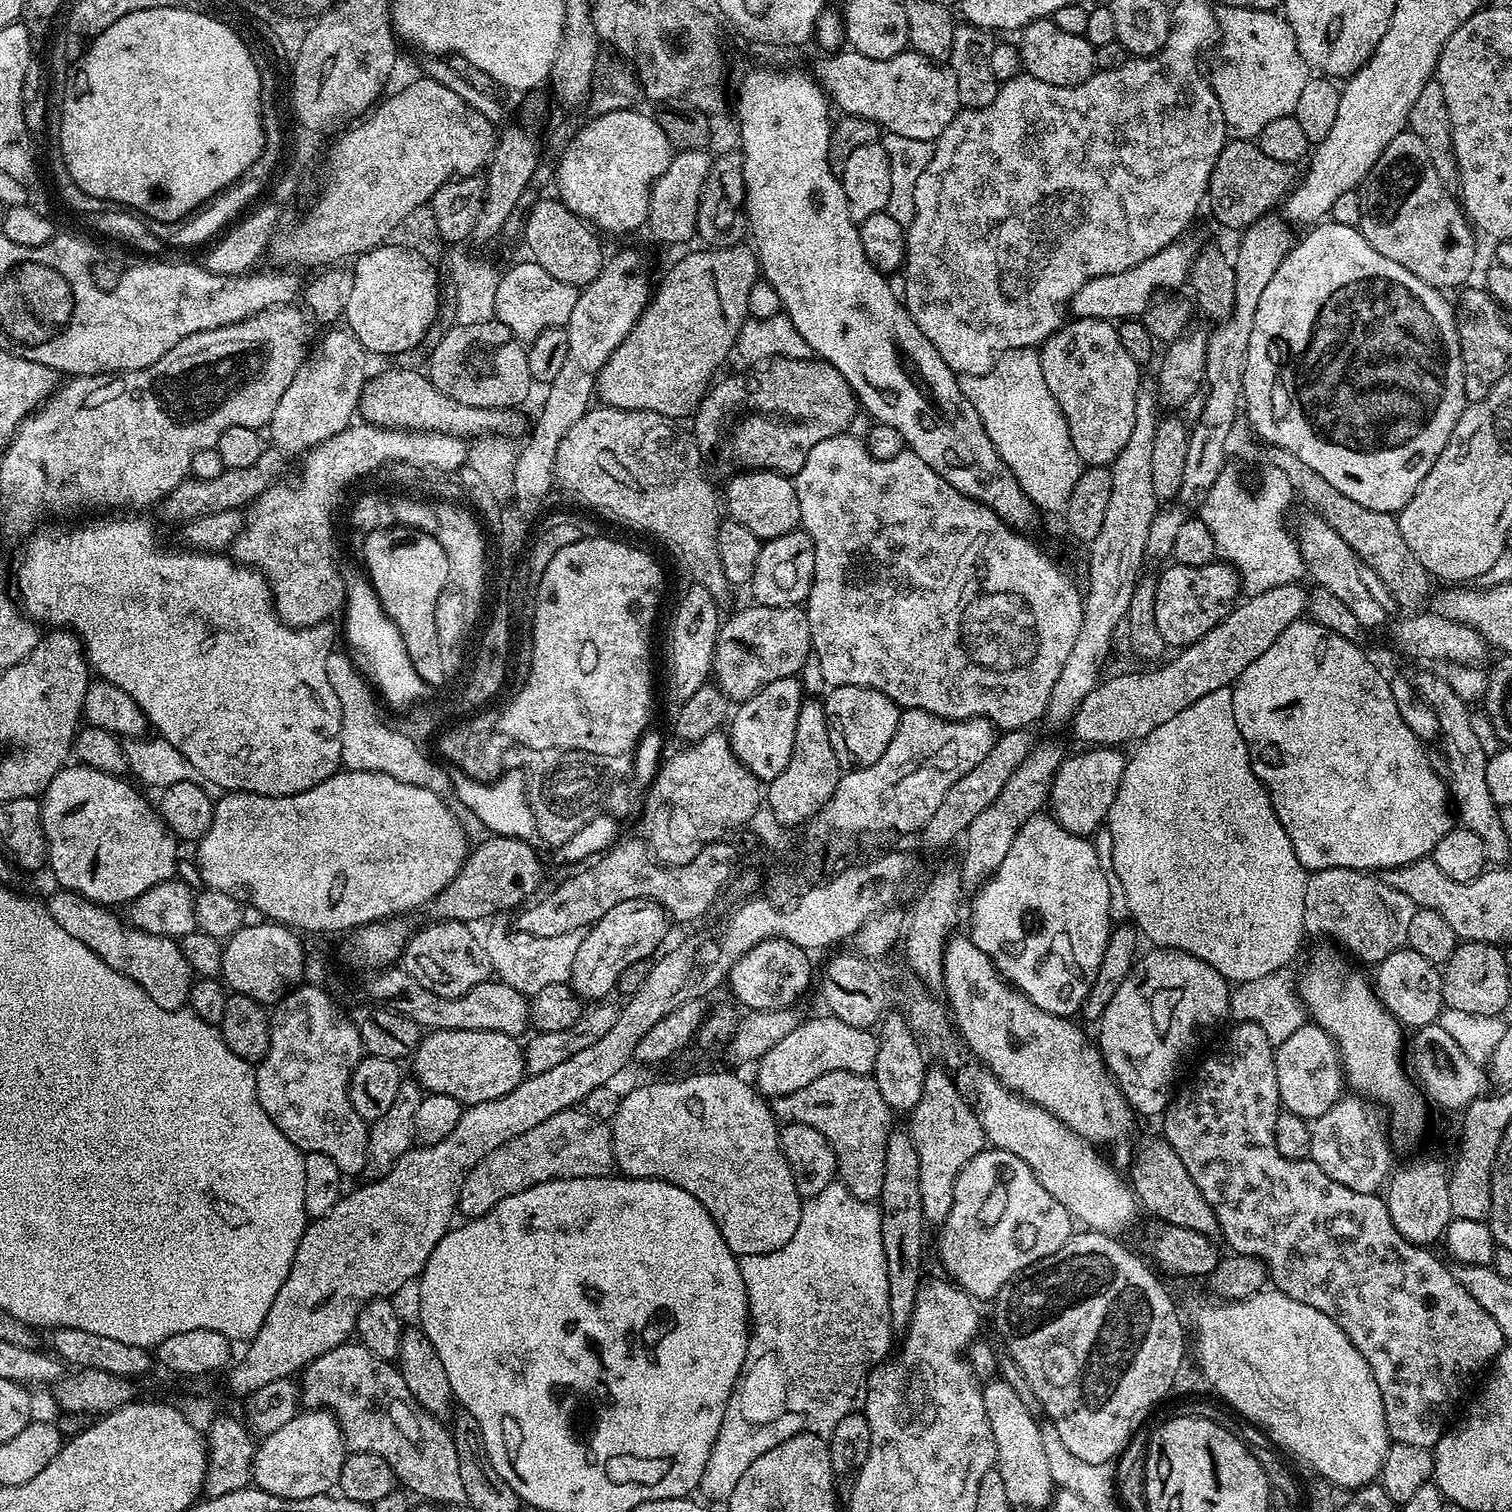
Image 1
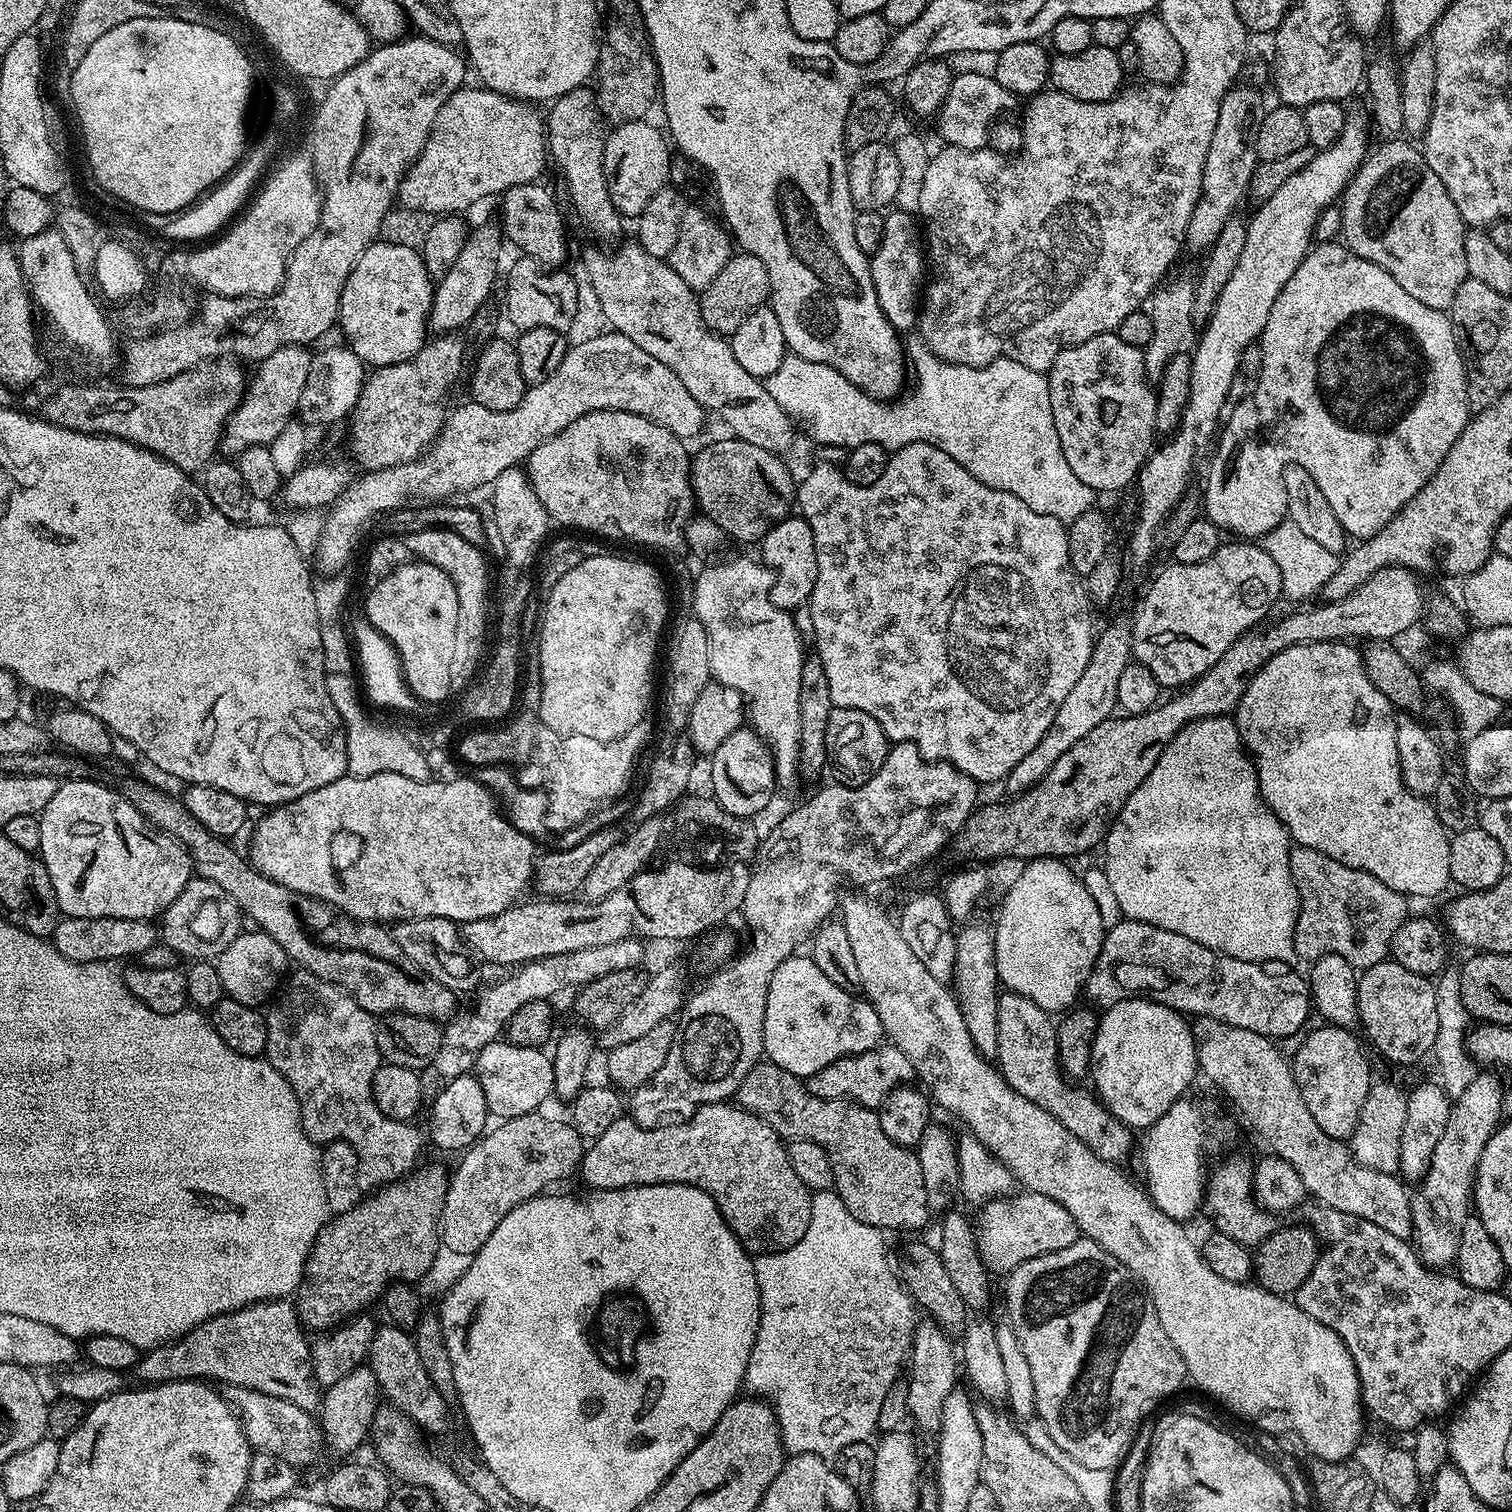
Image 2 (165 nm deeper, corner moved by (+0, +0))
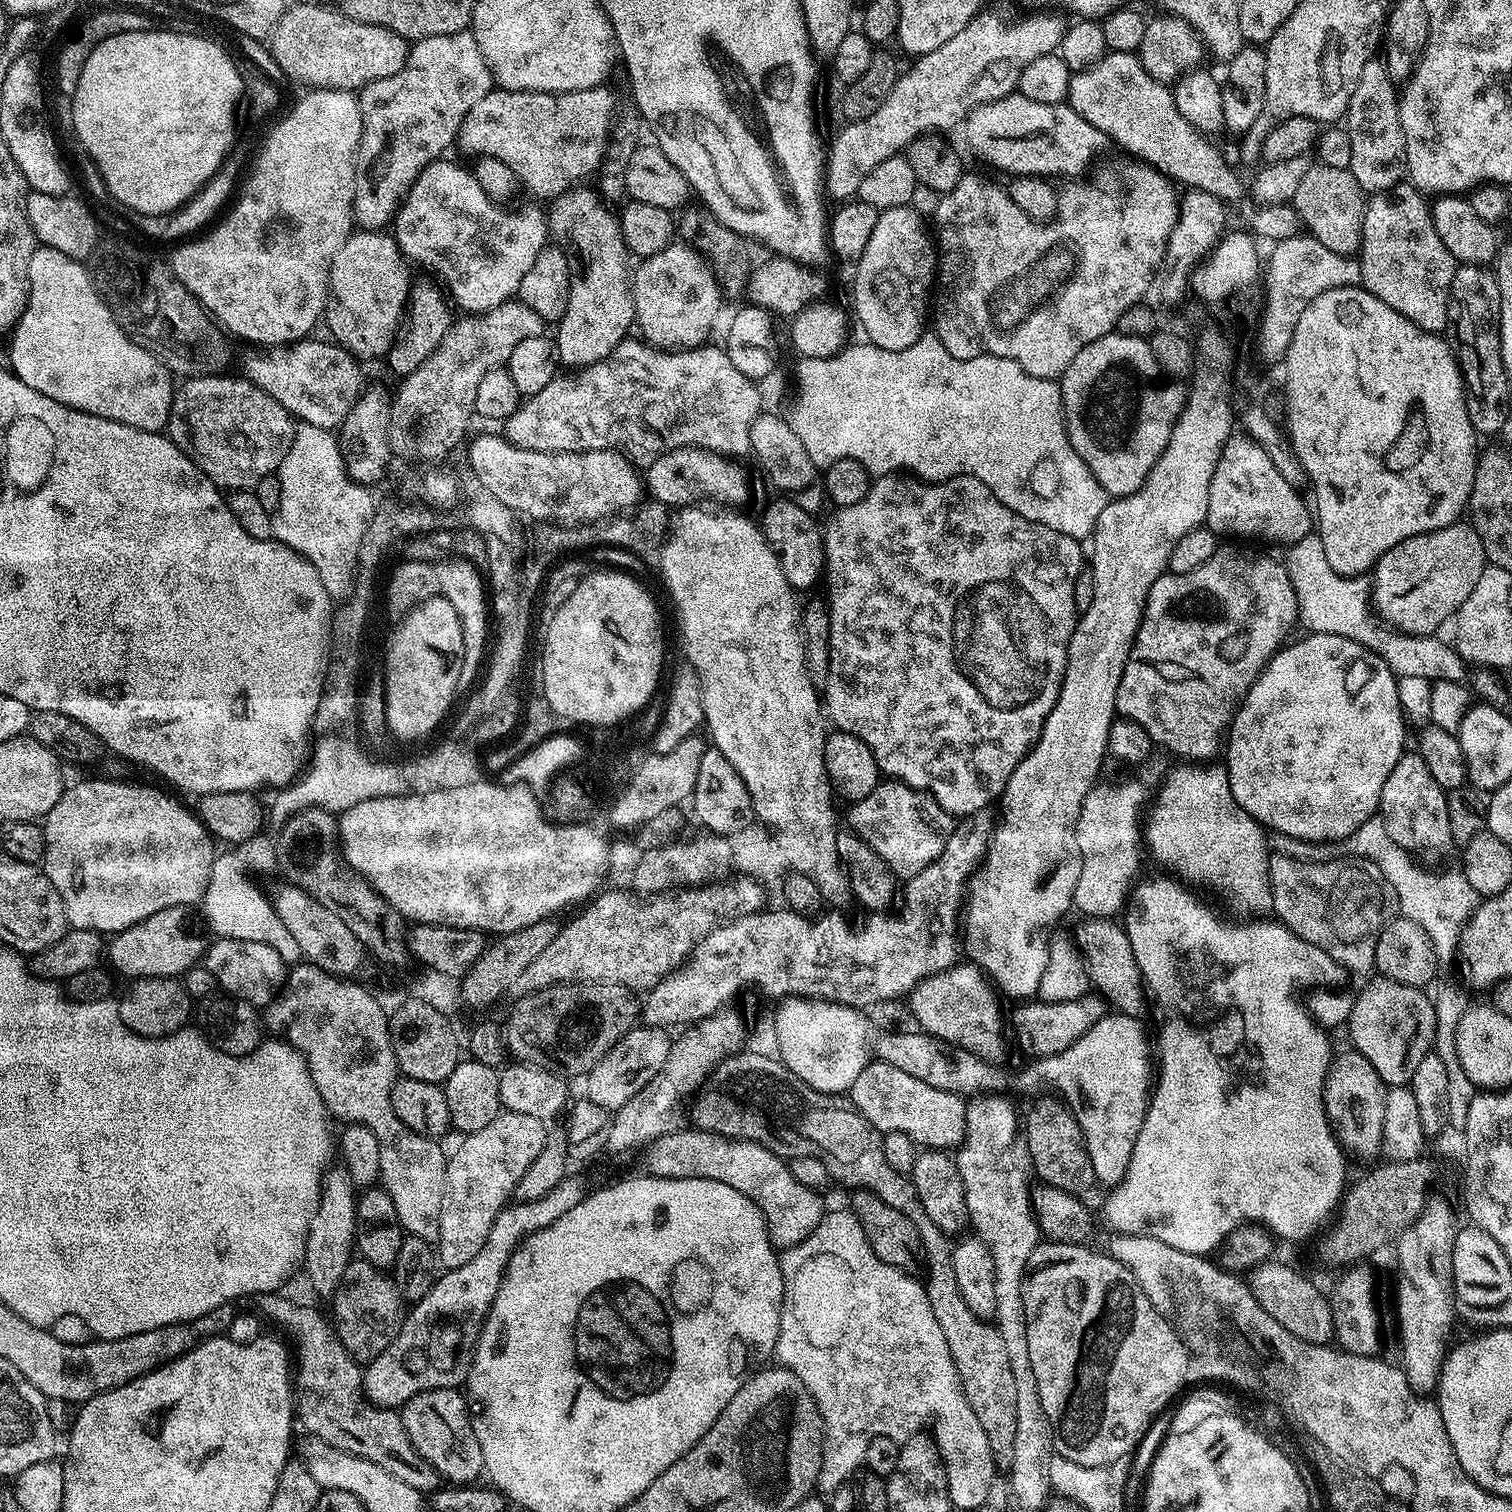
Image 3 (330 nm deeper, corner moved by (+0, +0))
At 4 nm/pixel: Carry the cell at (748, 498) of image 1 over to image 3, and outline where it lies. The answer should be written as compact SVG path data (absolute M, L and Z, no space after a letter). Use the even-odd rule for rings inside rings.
M682 447L660 455L649 465L646 486L659 503L692 506L706 498L722 498L726 504L742 504L748 498L748 476L735 459L704 448Z

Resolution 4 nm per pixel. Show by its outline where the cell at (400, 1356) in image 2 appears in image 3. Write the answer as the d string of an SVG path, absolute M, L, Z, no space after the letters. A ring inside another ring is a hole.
M439 1388L433 1392L419 1392L406 1401L399 1414L413 1446L420 1451L422 1458L435 1466L445 1481L456 1486L468 1486L475 1481L472 1479L476 1475L484 1472L482 1446L478 1446L472 1435L470 1404L457 1389Z

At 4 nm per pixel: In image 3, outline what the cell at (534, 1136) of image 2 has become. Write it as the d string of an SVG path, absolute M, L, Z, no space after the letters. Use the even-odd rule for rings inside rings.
M504 1110L490 1126L467 1133L456 1153L448 1156L448 1181L438 1241L438 1260L445 1269L466 1266L482 1250L494 1218L513 1199L518 1182L522 1182L526 1170L530 1170L530 1164L542 1151L545 1131L545 1121Z

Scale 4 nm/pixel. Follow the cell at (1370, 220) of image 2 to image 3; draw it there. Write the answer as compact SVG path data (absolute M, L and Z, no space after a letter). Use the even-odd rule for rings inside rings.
M1408 182L1385 188L1382 192L1373 192L1364 205L1364 225L1360 227L1360 250L1358 259L1361 266L1363 287L1373 292L1379 300L1386 302L1398 314L1414 322L1423 332L1443 333L1448 327L1448 293L1456 273L1458 262L1442 246L1438 230L1434 230L1432 210L1429 201L1424 201L1419 188Z

